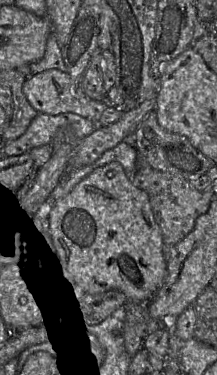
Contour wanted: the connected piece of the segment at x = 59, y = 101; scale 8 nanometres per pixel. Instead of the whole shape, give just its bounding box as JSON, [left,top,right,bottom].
[22,69,108,127]

